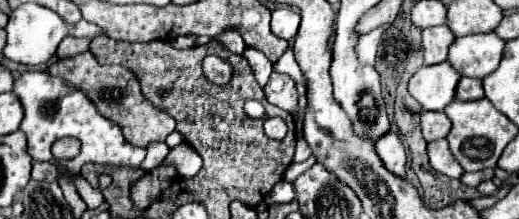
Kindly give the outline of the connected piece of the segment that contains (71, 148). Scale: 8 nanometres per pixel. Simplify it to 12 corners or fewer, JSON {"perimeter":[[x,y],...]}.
{"perimeter":[[59,138],[51,146],[55,158],[75,158],[81,142]]}

